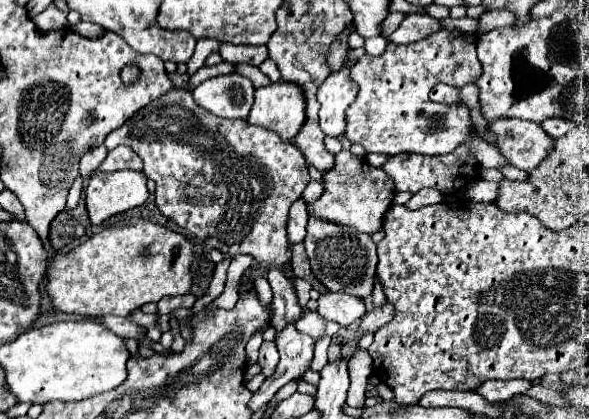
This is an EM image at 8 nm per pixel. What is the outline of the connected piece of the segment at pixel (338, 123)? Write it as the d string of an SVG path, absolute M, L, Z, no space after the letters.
M351 49L345 55L345 63L339 71L331 73L317 91L317 99L321 103L319 109L319 125L325 135L337 137L345 131L345 109L355 101L357 97L357 83L349 79L349 61L355 61L357 57L365 55L363 49Z

